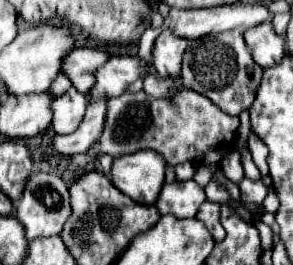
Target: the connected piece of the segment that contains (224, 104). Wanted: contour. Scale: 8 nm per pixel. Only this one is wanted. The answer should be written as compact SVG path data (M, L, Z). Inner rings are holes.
M231 29L193 39L189 41L183 53L183 67L181 67L183 85L209 97L227 115L239 115L241 111L251 107L251 103L255 101L255 91L261 83L261 75L263 69L253 61L243 41L241 29Z

